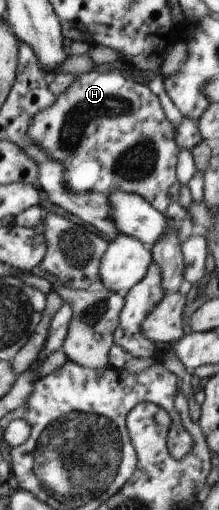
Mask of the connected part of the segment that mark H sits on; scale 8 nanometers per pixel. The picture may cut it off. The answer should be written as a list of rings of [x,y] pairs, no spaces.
[[[90,70],[77,74],[68,89],[60,92],[55,98],[52,106],[40,110],[40,114],[34,116],[28,136],[32,138],[34,145],[44,150],[52,160],[62,164],[64,186],[68,188],[68,192],[94,192],[105,195],[114,190],[134,192],[164,215],[164,208],[178,200],[178,180],[174,174],[178,148],[174,144],[174,130],[164,118],[158,98],[148,90],[148,86],[130,80],[128,74],[117,70]]]

